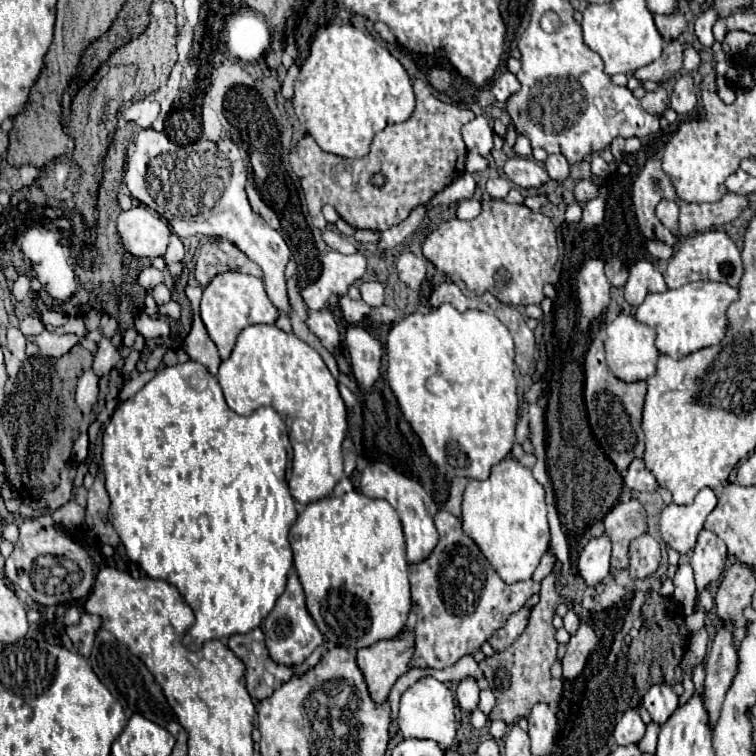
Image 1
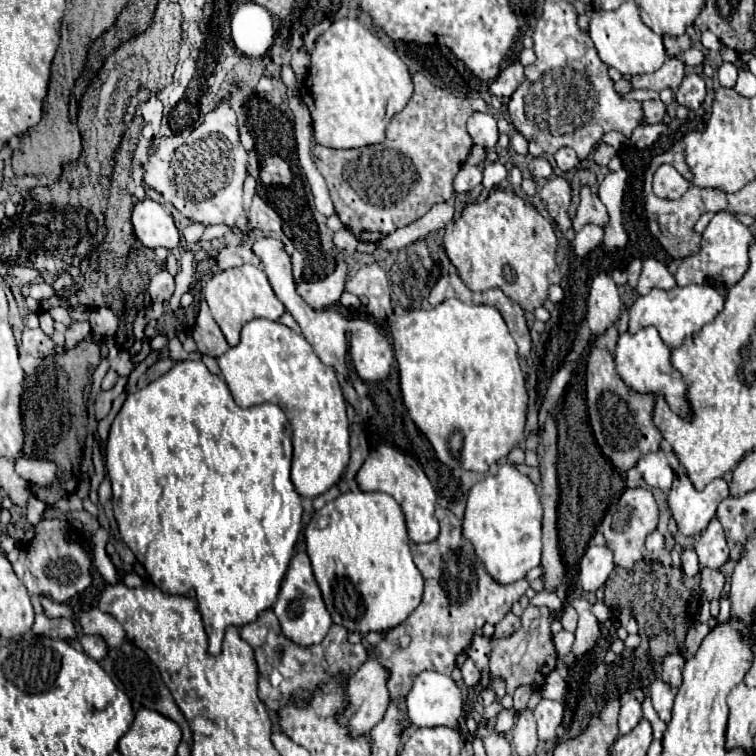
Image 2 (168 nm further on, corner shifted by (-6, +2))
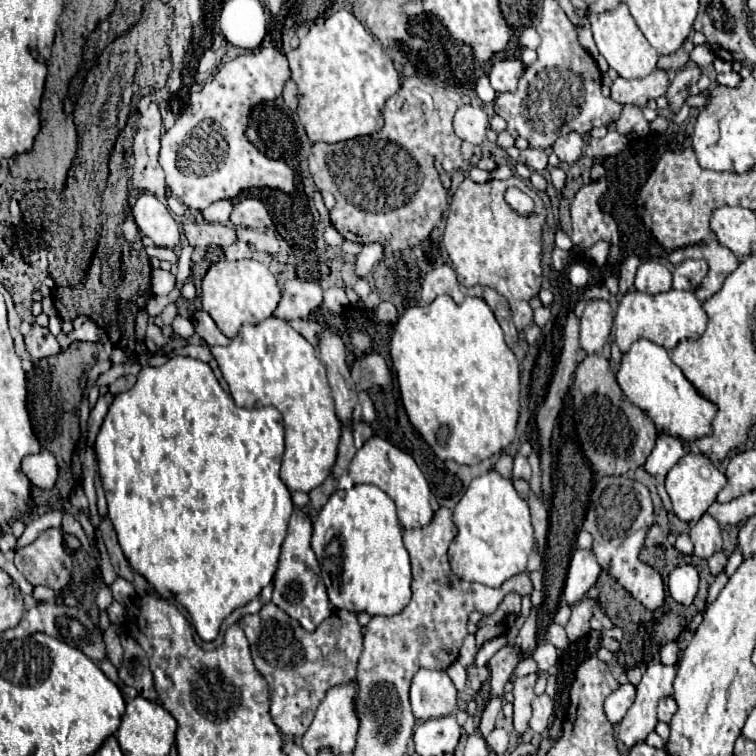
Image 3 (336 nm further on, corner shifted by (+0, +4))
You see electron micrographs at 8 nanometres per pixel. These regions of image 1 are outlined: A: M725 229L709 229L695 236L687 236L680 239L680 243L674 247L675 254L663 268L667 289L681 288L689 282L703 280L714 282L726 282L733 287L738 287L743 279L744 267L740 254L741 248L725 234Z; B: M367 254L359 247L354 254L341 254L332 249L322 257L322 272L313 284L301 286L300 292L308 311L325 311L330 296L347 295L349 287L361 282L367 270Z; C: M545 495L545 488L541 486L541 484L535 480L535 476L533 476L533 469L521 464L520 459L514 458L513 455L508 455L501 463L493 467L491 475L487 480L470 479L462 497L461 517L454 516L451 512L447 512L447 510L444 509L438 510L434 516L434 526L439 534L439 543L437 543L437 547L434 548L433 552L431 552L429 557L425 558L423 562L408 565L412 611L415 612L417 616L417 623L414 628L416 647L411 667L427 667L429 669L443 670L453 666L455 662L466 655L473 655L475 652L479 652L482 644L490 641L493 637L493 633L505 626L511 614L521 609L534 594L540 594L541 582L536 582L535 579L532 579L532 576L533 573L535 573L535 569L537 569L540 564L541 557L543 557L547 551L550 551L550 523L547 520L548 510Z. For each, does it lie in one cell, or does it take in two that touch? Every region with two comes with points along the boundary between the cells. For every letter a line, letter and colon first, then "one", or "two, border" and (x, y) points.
A: one
B: one
C: two, border (461, 517), (463, 530), (506, 583), (531, 579)

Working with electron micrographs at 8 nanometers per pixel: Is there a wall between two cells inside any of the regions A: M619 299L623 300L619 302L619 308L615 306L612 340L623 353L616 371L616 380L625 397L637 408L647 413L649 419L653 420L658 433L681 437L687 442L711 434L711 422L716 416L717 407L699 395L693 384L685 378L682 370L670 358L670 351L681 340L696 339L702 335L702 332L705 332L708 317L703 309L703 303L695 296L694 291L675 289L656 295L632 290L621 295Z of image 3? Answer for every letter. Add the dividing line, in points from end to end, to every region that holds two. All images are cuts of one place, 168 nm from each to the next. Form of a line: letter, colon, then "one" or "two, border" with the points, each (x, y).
A: two, border (669, 351), (650, 339), (640, 337), (623, 353)

